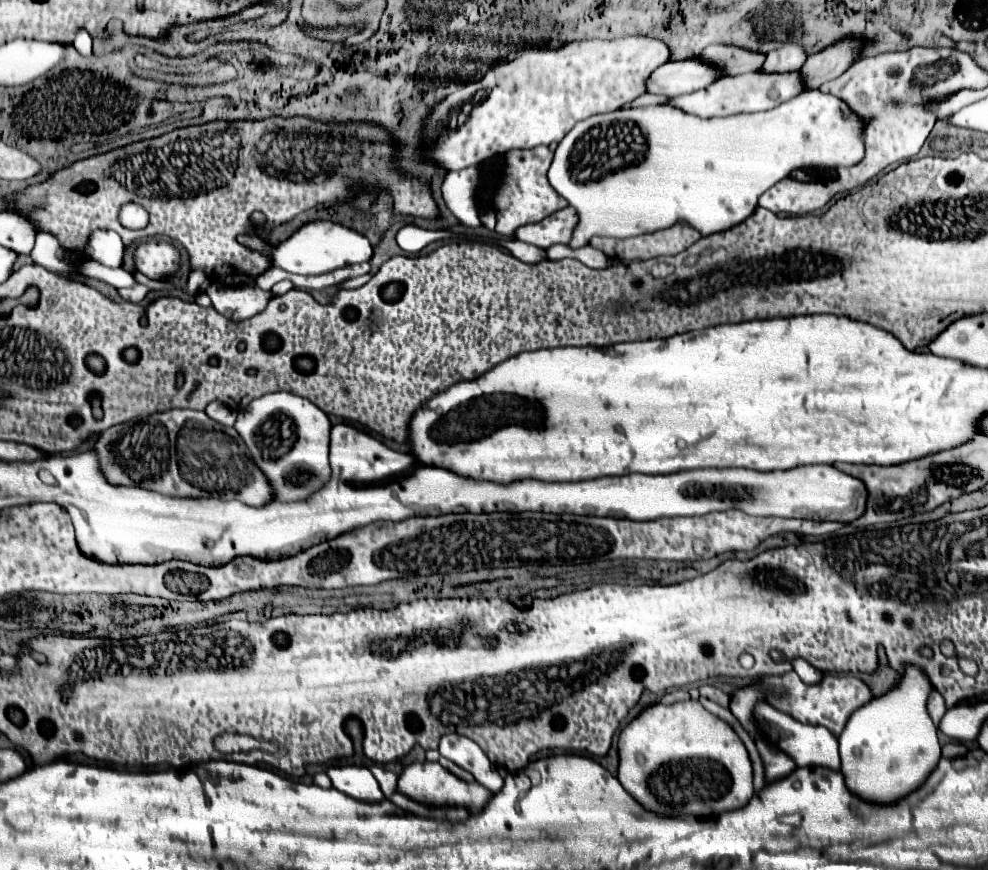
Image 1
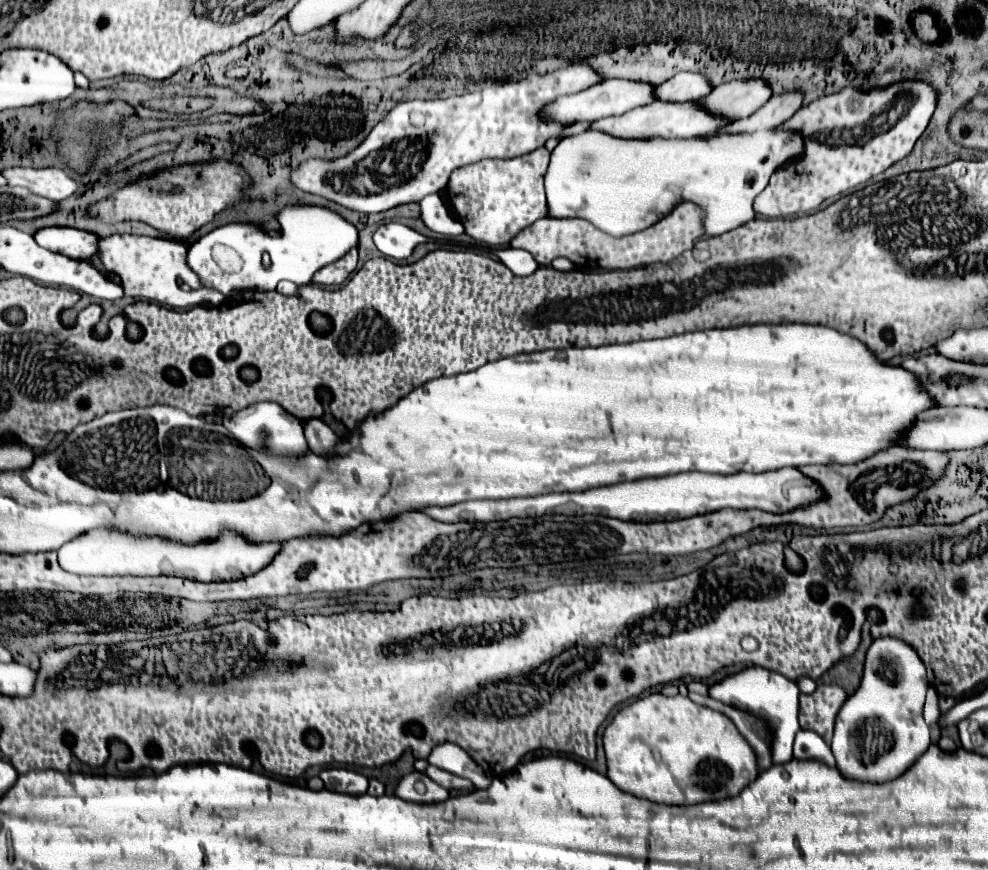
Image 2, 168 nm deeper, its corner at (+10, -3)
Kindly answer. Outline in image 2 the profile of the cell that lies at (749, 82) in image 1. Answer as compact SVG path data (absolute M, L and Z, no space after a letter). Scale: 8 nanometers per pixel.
M654 100L646 106L626 112L622 116L610 116L610 118L596 120L592 124L592 128L600 128L602 132L612 132L614 136L636 138L636 136L700 136L700 134L716 132L728 124L732 124L732 120L728 116L714 114L704 104L700 104L696 100L684 100L684 102Z

